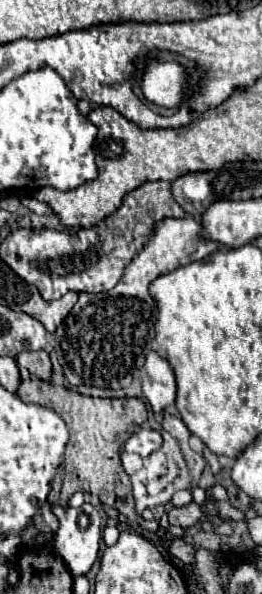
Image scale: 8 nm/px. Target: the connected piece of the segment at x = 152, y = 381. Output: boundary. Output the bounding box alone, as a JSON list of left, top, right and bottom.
[141,351,175,415]

